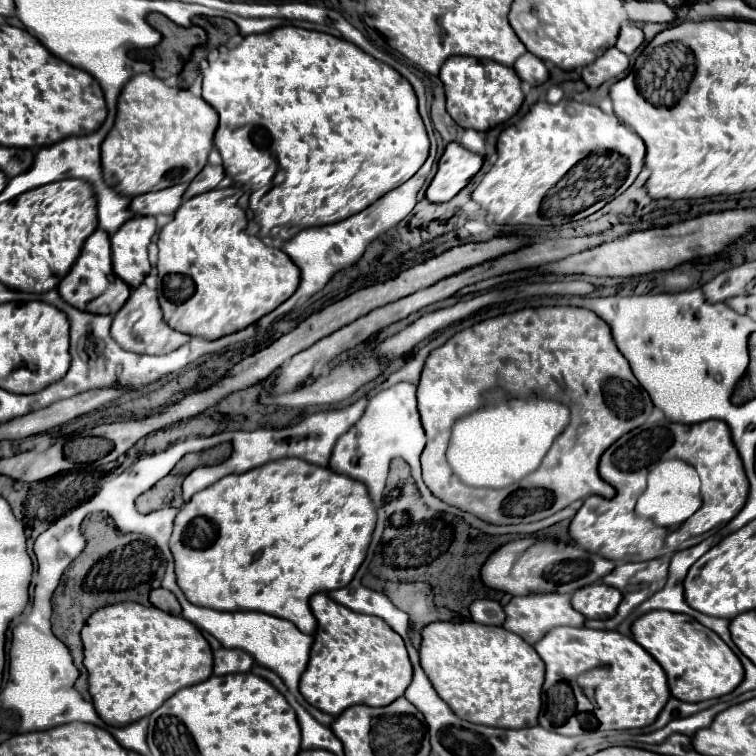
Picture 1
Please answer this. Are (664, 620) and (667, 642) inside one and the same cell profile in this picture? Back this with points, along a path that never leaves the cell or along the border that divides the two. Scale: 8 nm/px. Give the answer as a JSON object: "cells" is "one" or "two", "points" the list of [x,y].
{"cells":"one","points":[[671,632]]}

